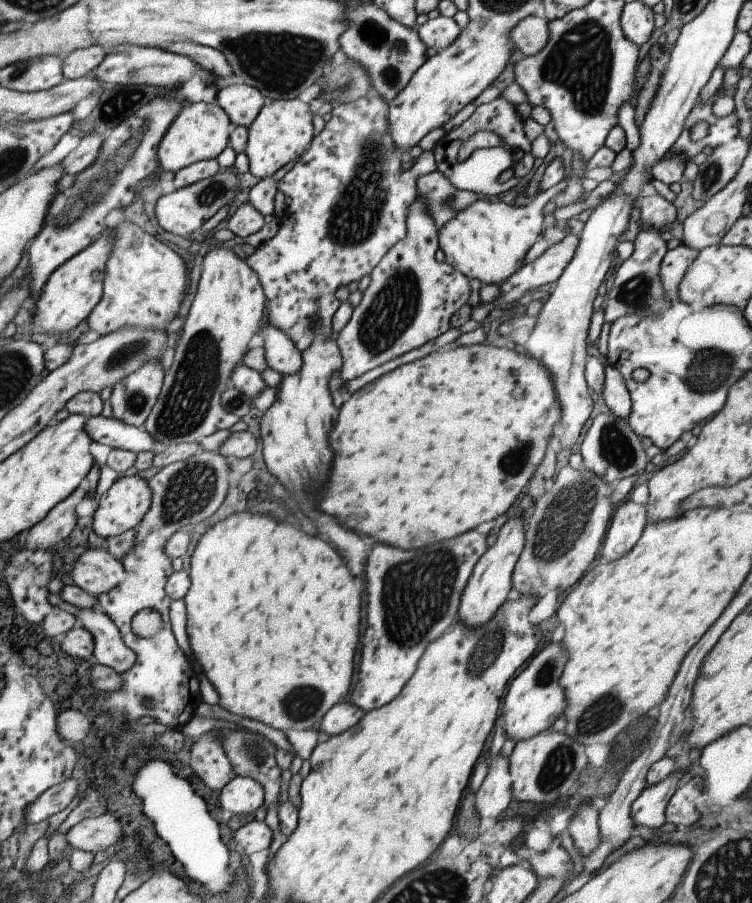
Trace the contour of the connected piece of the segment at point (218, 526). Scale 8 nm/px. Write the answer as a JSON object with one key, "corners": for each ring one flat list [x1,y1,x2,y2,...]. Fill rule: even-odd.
{"corners":[[235,512,225,517,225,520,213,523,208,529,204,529,196,542,189,562,190,585,186,595,182,598,186,612,187,638,189,646,201,664,207,680,213,684,213,688,219,694,219,706,227,712,233,712,237,716,245,716,251,720,259,720,271,728,277,730,287,729,313,729,322,719,323,714,337,701,341,701,349,688,351,674,353,674,353,650,359,638,359,608,361,608,361,580,353,580,353,574,349,568,345,568,337,556,337,552,319,540,317,536,311,536,303,532,301,528,295,528,287,522,279,522,273,516,267,514,249,514,247,512],[265,710,271,710,269,718,265,716]]}

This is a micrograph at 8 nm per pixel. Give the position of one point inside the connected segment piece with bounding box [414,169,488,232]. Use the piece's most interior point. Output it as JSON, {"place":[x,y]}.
{"place":[442,201]}

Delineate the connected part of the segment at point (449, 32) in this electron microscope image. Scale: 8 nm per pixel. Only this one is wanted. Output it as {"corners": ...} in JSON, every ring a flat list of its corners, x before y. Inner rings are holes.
{"corners":[[443,15,428,19,415,29,426,48,433,48,437,51,449,46,460,33,459,26,452,17,444,17]]}

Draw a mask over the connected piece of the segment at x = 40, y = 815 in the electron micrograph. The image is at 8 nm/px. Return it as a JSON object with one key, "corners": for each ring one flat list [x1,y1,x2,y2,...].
{"corners":[[69,777,59,784,50,786,26,807,25,824,41,822,49,818,51,814,61,812,63,808,67,808,73,796,78,794,78,780,75,777]]}

